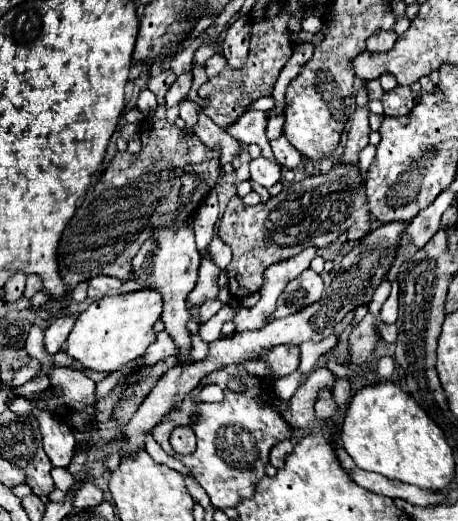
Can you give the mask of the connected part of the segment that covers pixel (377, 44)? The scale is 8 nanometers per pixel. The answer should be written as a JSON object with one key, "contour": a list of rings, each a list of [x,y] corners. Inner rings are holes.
{"contour":[[[390,29],[390,31],[378,31],[368,39],[368,51],[388,51],[394,43],[396,43],[398,35]]]}

